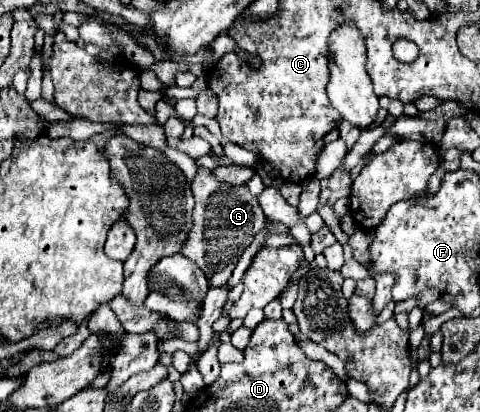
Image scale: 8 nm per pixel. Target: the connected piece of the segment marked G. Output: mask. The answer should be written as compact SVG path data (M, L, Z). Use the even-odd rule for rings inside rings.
M198 168L192 182L192 194L196 200L192 210L194 226L182 244L182 256L190 258L206 274L206 278L210 278L210 288L220 288L228 282L254 234L268 224L268 218L262 214L256 198L246 188L238 190L238 186L222 184L206 168Z

